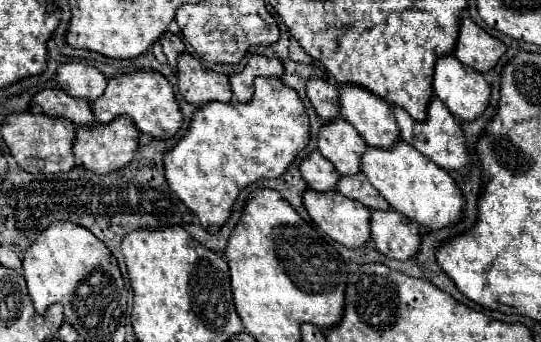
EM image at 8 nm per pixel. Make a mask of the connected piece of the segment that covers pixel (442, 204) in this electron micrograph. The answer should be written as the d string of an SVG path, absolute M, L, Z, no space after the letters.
M399 141L389 149L365 147L361 155L361 173L365 173L371 185L395 211L401 211L427 229L441 229L449 223L459 221L461 217L463 197L453 177L435 165L429 157L421 155L415 147L409 147L405 141Z

